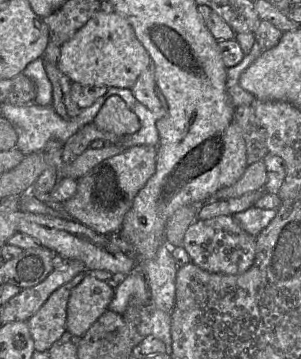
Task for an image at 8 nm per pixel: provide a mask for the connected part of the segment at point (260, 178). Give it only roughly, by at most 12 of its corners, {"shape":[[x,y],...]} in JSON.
{"shape":[[247,166],[233,185],[219,189],[211,200],[238,198],[263,190],[266,166]]}

